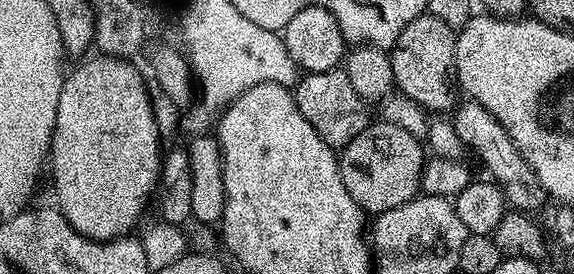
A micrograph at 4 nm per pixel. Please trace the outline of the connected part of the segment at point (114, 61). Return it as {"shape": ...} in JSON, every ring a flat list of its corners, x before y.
{"shape":[[95,55,96,57,89,56,87,59,89,61,84,61,80,66,77,67,76,70,69,72,64,79,64,86,62,87,62,95,58,95,58,119,54,123,54,131,52,132,52,147,50,150,50,169,52,165,52,185,56,188,56,201,55,204,58,206,60,210,60,214,68,220,70,223,70,227,74,227,74,231,76,233,81,233,84,237,89,237,90,239,94,239,95,241,113,241,115,237,122,237,133,232,132,228,136,225,136,220,139,219,140,216,144,213,144,208,148,205,148,196,153,196,154,190,157,188,159,179,160,179,160,162,162,160,162,148,160,149,160,144,162,144,162,138,160,136,160,132,158,131,158,127,156,126,156,120,154,119,154,115,152,114,152,99,150,96,150,89,147,89,144,86,144,77,139,73,138,70,132,66,133,62,131,60,122,58,122,57,113,57,111,55]]}

